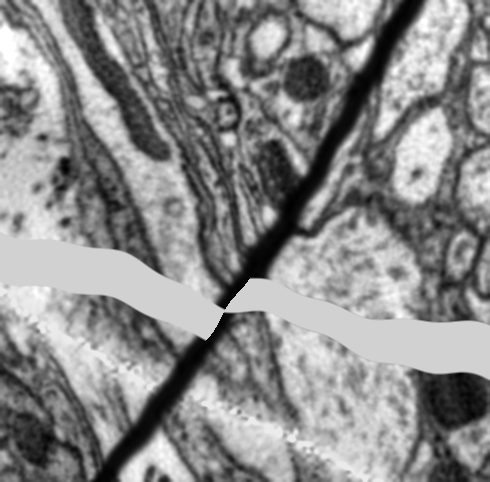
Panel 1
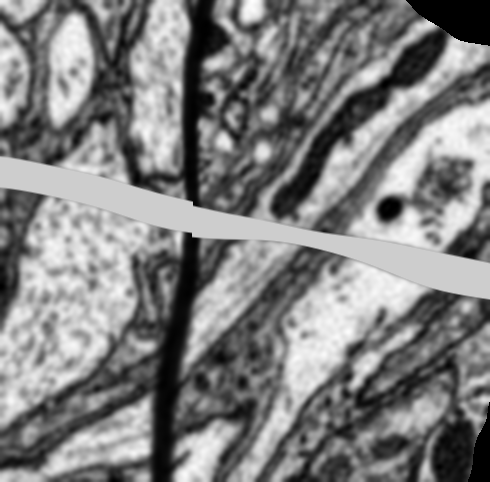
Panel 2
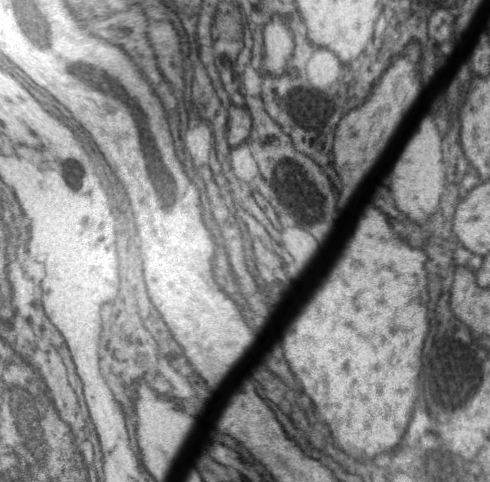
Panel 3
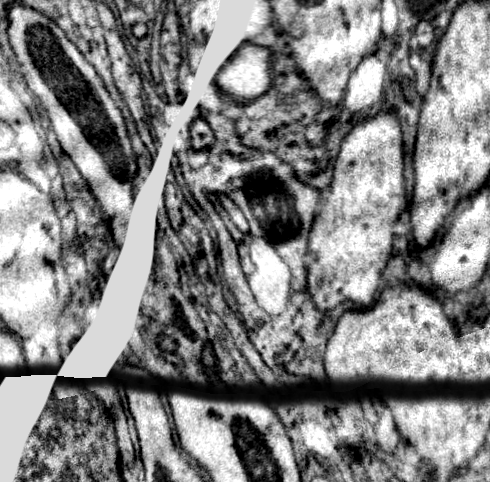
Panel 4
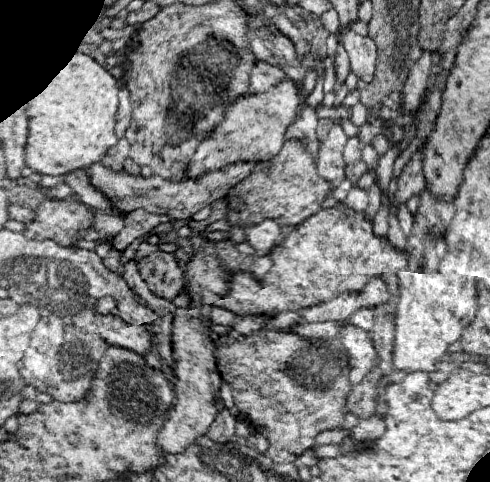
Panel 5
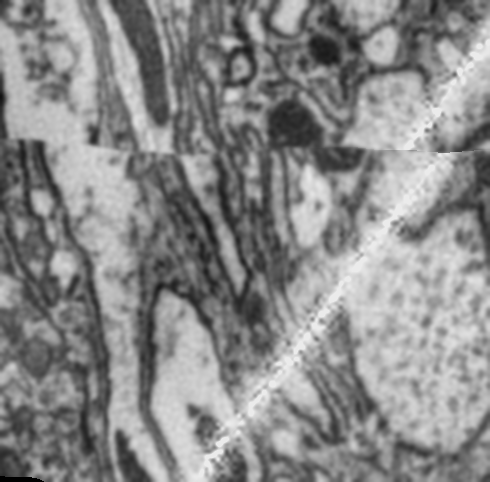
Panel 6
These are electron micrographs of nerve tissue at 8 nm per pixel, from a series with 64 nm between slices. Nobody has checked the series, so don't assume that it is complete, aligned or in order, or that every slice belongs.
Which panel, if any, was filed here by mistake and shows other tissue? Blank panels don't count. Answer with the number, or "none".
5

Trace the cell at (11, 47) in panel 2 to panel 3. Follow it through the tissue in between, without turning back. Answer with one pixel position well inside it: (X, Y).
(481, 224)

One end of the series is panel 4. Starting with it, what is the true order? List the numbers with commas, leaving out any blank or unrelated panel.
4, 6, 1, 2, 3

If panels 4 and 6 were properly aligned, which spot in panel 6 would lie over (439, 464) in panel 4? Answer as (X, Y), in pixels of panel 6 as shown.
(423, 461)

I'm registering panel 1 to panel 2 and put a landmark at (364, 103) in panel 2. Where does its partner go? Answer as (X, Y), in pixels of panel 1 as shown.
(106, 67)

